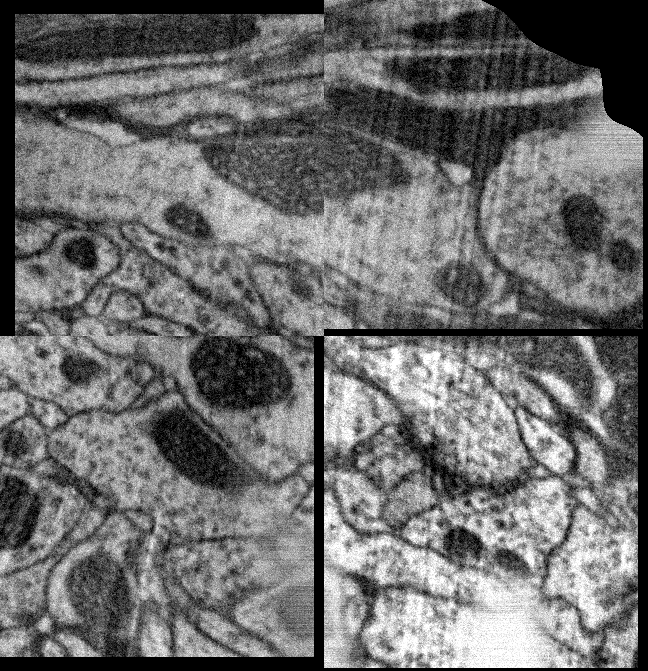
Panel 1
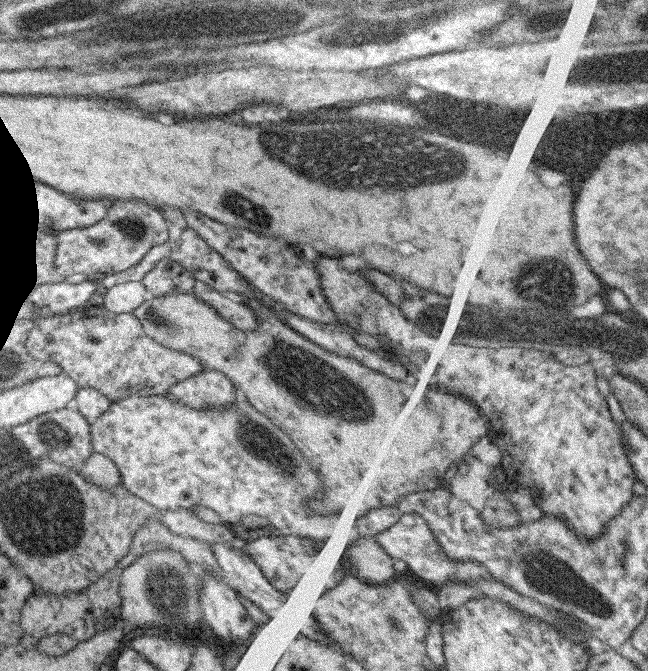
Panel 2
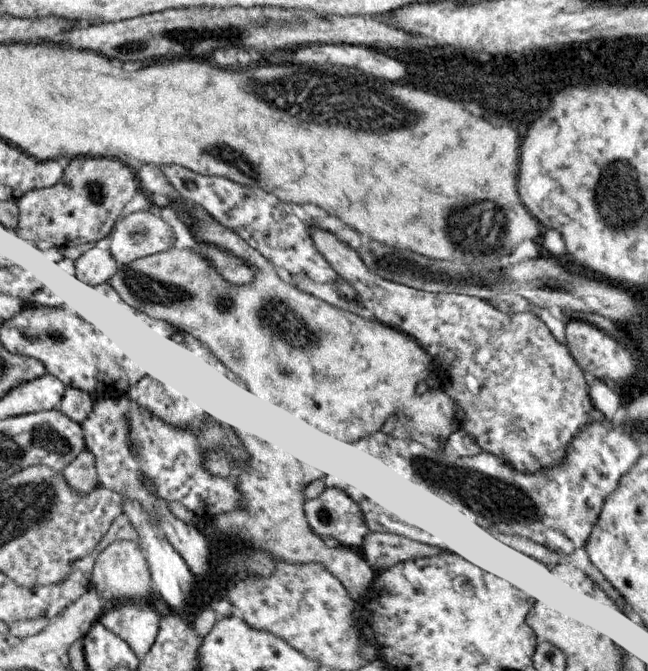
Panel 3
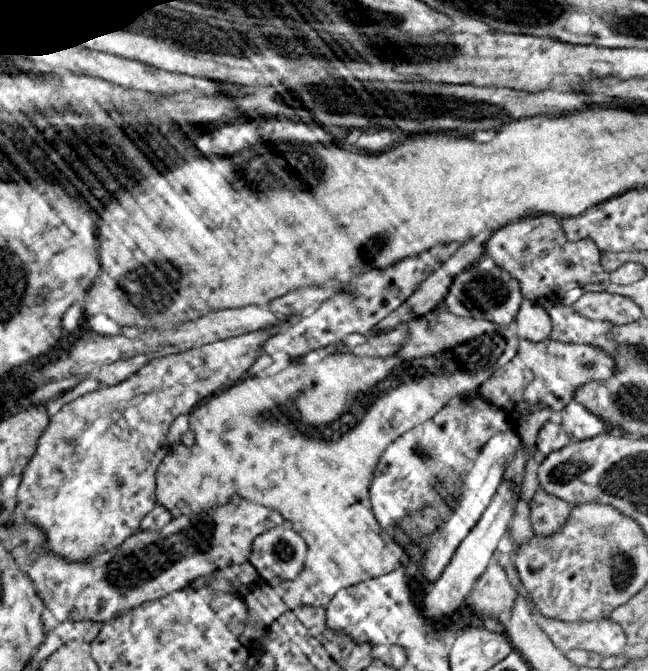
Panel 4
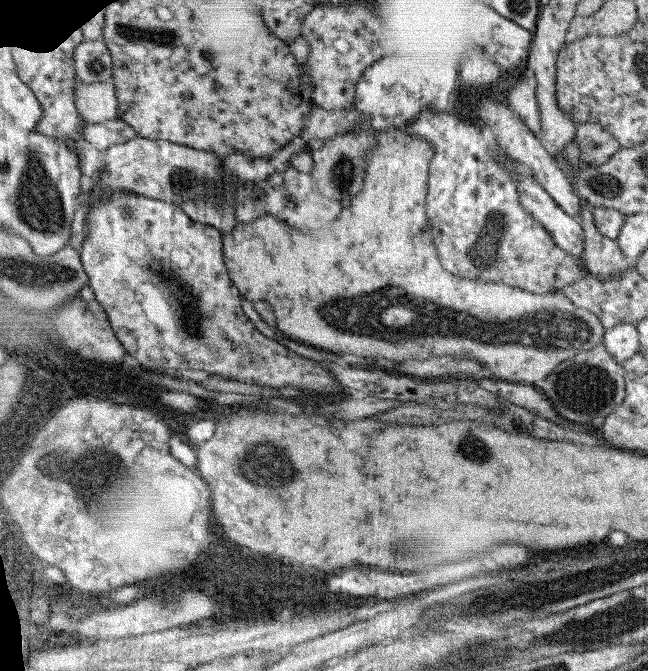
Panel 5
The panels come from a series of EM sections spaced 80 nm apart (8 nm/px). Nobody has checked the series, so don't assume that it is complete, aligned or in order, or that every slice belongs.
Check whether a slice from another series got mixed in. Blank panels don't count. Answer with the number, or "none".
none

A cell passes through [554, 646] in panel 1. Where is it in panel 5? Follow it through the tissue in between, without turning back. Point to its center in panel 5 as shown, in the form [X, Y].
[97, 101]

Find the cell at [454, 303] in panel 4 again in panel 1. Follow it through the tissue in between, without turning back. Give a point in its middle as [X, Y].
[125, 307]

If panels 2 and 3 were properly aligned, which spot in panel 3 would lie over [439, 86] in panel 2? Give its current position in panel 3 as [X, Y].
[405, 32]

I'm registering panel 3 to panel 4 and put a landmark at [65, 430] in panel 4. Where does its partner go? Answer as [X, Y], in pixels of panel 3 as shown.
[553, 351]

